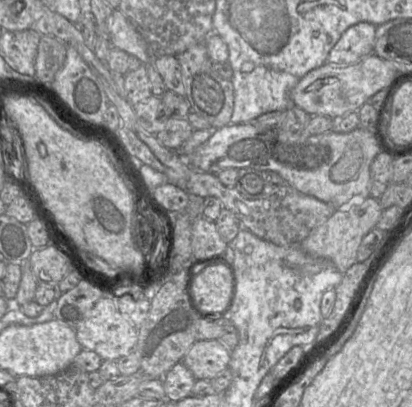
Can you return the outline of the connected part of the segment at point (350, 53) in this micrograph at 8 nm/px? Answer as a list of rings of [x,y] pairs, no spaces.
[[[359,22],[347,28],[330,50],[327,63],[348,65],[374,52],[375,25]]]

